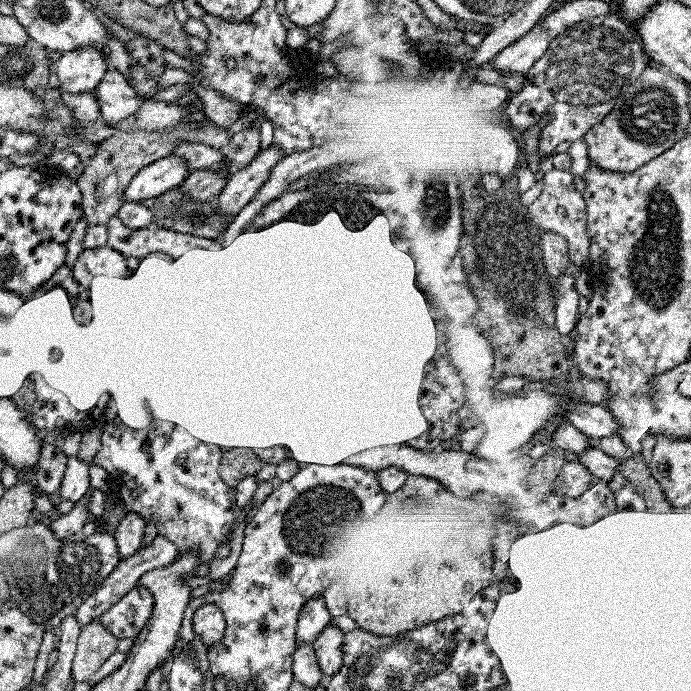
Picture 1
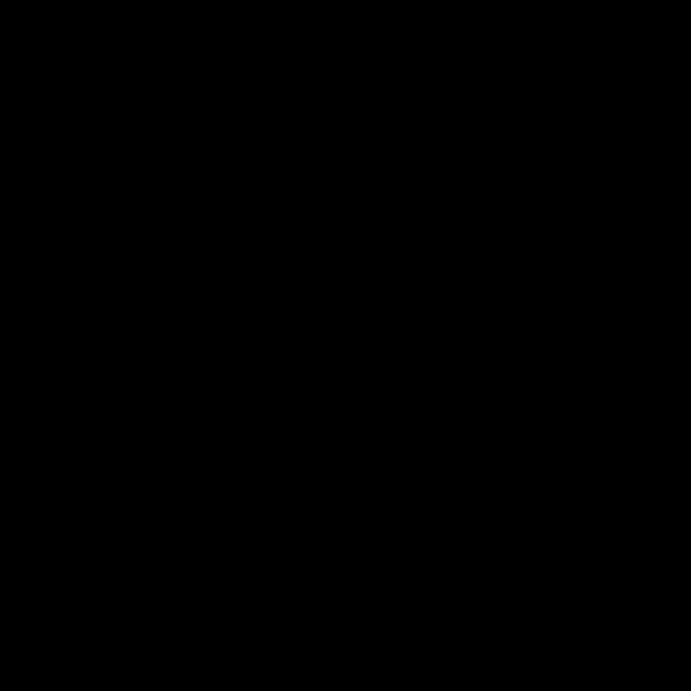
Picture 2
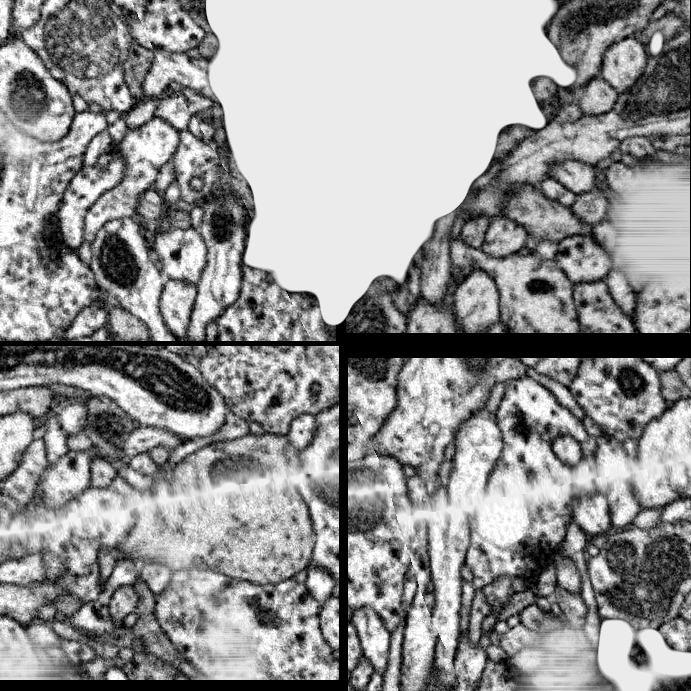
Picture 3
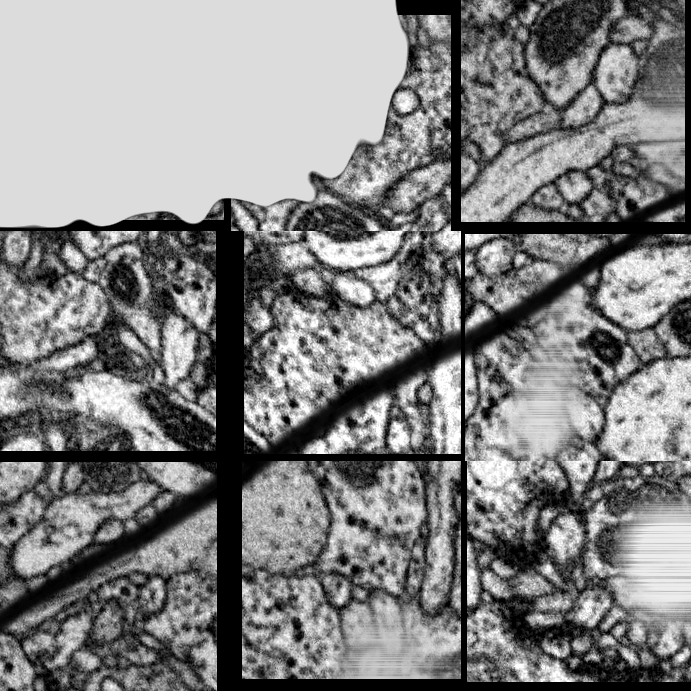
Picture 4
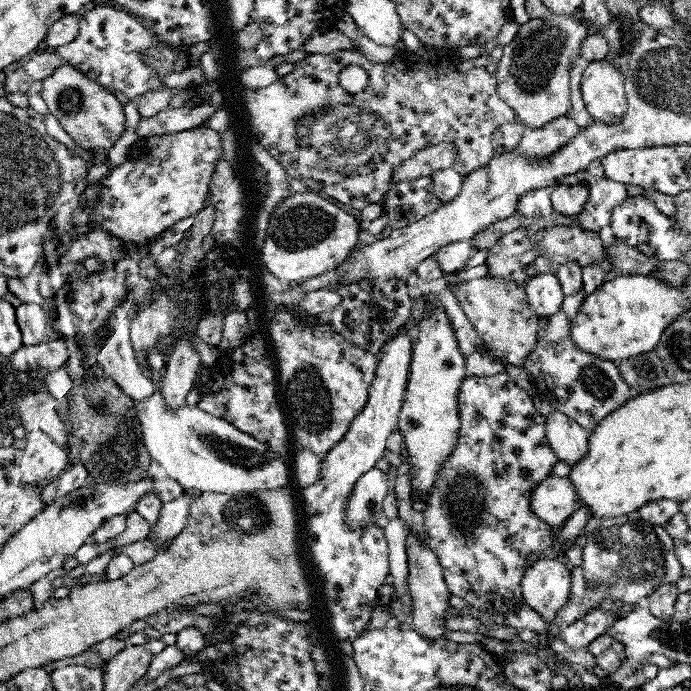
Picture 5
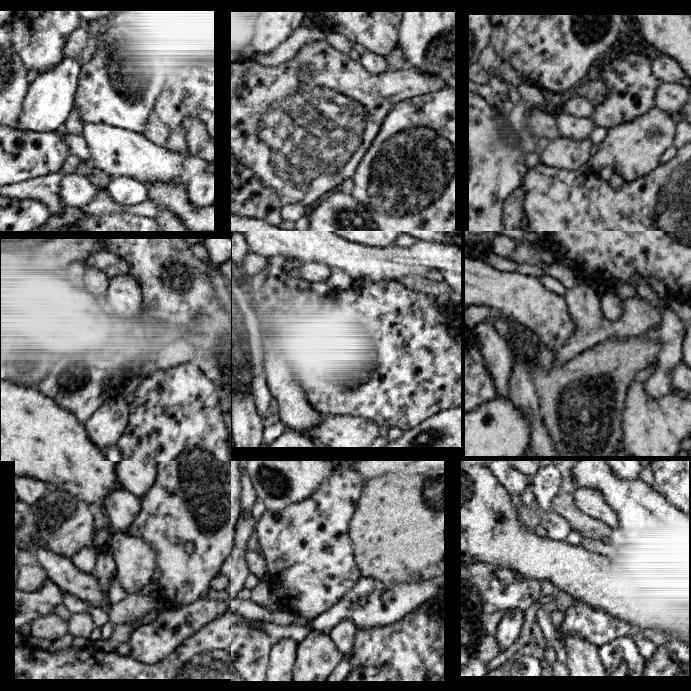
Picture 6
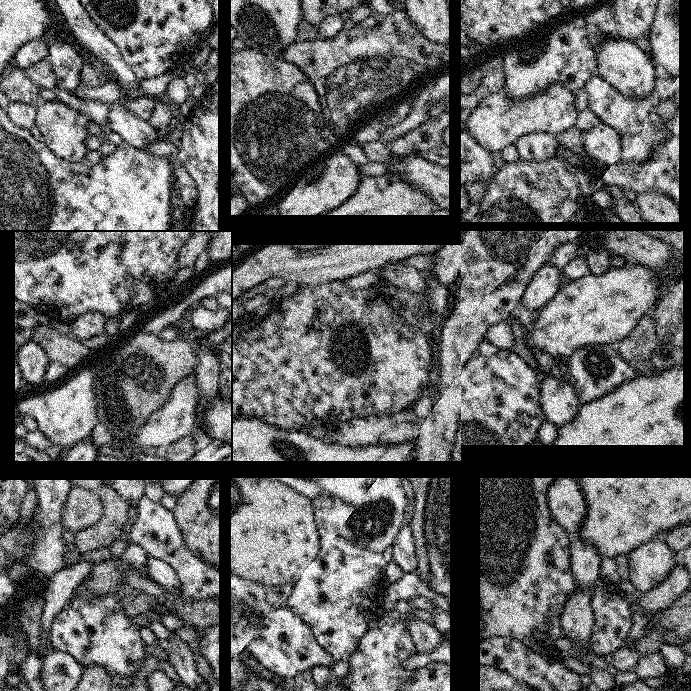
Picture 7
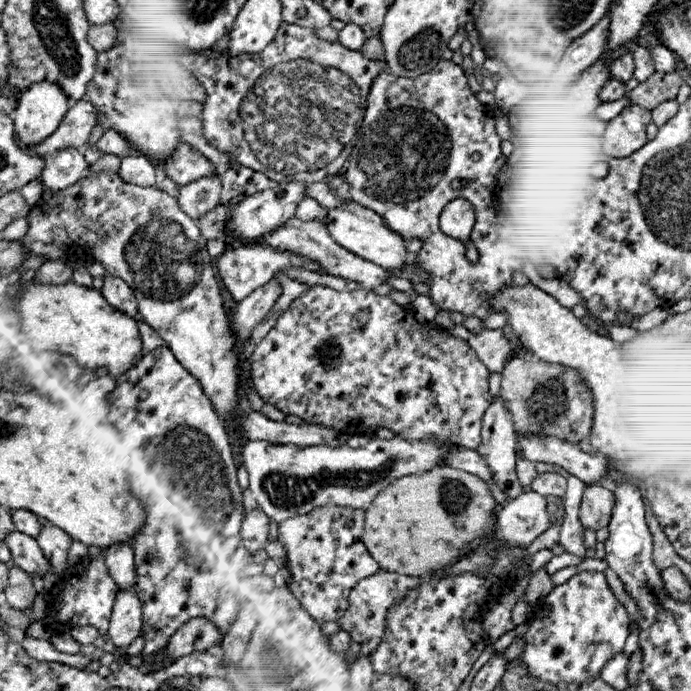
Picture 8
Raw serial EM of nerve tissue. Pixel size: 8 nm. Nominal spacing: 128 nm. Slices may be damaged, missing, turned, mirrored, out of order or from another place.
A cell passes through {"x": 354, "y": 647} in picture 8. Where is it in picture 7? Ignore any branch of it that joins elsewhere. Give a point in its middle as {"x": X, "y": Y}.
{"x": 279, "y": 640}

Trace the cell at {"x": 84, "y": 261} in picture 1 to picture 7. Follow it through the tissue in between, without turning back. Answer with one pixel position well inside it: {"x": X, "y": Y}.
{"x": 544, "y": 282}

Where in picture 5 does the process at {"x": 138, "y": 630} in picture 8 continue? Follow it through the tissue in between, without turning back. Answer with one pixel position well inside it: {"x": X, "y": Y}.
{"x": 545, "y": 585}

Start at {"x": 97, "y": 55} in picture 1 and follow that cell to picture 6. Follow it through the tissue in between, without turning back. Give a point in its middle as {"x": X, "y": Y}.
{"x": 50, "y": 98}

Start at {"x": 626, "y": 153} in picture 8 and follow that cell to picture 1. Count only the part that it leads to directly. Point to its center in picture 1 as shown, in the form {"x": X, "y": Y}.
{"x": 653, "y": 115}

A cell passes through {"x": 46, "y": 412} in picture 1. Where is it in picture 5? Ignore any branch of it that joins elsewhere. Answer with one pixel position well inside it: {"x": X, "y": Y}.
{"x": 588, "y": 389}

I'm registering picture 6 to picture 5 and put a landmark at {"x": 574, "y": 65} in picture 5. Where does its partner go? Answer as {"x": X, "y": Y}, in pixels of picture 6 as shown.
{"x": 82, "y": 58}

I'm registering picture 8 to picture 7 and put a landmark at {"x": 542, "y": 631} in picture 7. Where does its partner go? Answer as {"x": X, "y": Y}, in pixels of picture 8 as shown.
{"x": 160, "y": 609}

